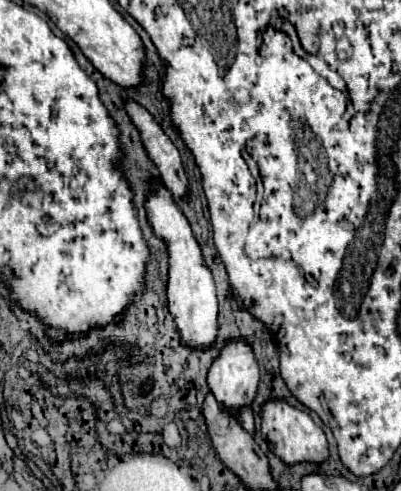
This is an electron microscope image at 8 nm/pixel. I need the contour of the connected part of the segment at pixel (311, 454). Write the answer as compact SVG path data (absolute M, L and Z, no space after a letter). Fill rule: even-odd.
M268 401L262 409L262 437L268 441L270 451L286 465L296 463L324 463L328 459L328 441L324 431L312 421L312 417L282 401Z

